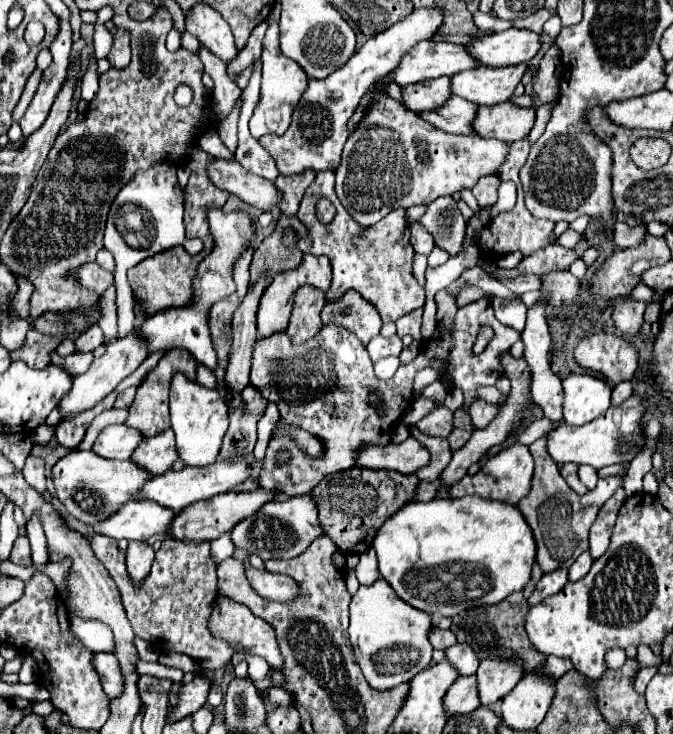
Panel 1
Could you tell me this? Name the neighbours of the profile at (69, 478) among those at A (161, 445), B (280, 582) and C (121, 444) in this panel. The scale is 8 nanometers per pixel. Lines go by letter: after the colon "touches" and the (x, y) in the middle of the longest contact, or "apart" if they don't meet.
A: touches (142, 466)
B: apart
C: touches (109, 458)

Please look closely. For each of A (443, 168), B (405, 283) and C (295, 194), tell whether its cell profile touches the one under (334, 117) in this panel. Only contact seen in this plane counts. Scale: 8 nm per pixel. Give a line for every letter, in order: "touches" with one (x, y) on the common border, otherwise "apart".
A: touches (342, 151)
B: touches (326, 170)
C: touches (299, 172)

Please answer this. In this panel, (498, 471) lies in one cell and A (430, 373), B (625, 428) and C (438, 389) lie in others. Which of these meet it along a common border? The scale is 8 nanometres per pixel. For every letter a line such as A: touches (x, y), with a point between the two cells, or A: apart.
A: apart
B: apart
C: apart

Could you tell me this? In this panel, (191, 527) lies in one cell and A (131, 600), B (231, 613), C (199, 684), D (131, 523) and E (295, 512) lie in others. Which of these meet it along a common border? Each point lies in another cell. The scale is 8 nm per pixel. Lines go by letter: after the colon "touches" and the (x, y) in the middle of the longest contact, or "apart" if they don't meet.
A: touches (191, 541)
B: apart
C: apart
D: touches (172, 521)
E: touches (251, 515)

